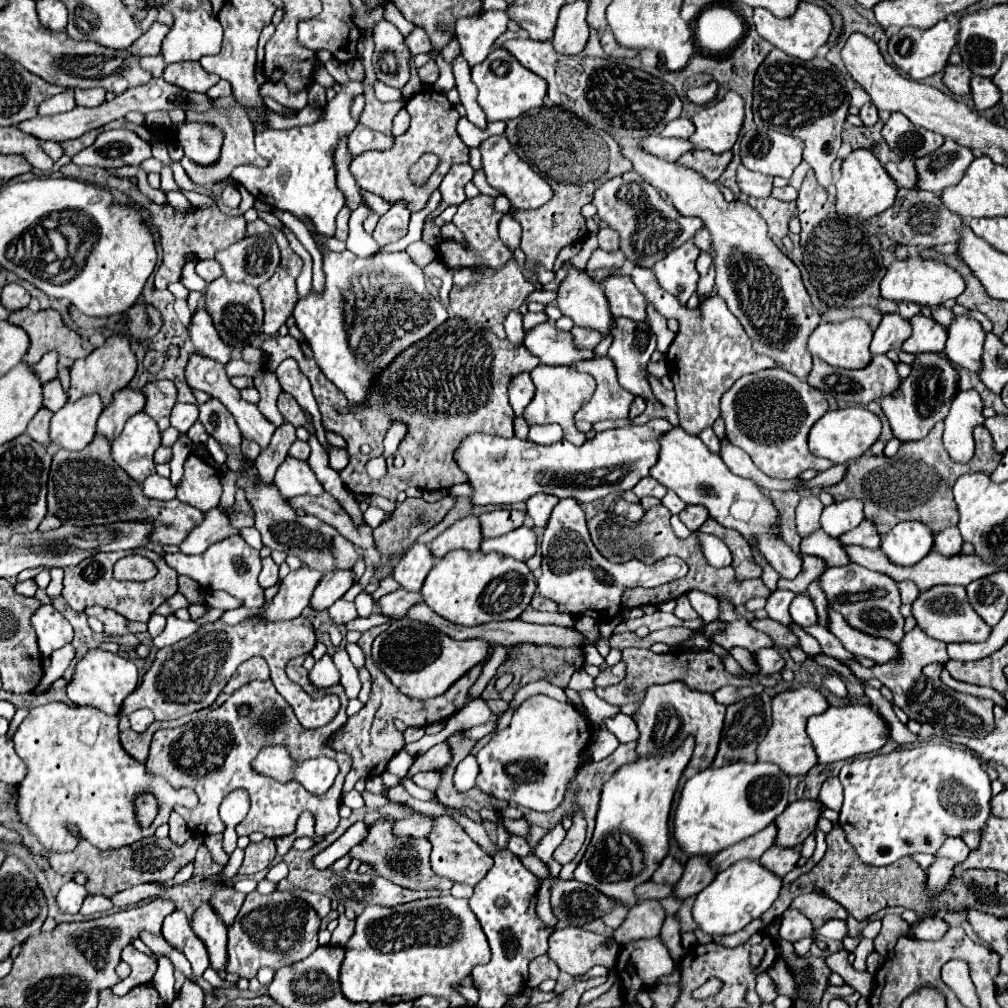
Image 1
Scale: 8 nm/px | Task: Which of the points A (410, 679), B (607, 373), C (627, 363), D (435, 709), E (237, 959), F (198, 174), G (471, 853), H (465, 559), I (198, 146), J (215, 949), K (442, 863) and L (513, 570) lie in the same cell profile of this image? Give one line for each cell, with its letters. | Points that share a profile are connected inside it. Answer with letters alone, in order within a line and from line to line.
A
B
C
D
E
F
G K
H L
I
J

